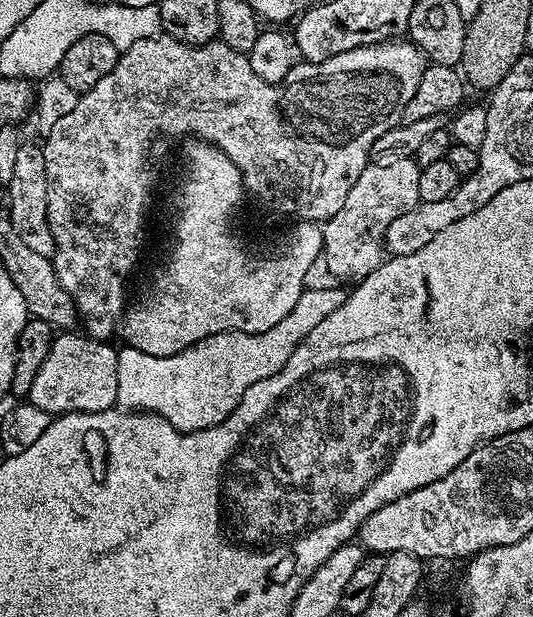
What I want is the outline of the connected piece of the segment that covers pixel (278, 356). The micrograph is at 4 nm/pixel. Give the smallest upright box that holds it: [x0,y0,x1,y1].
[116,287,347,432]

